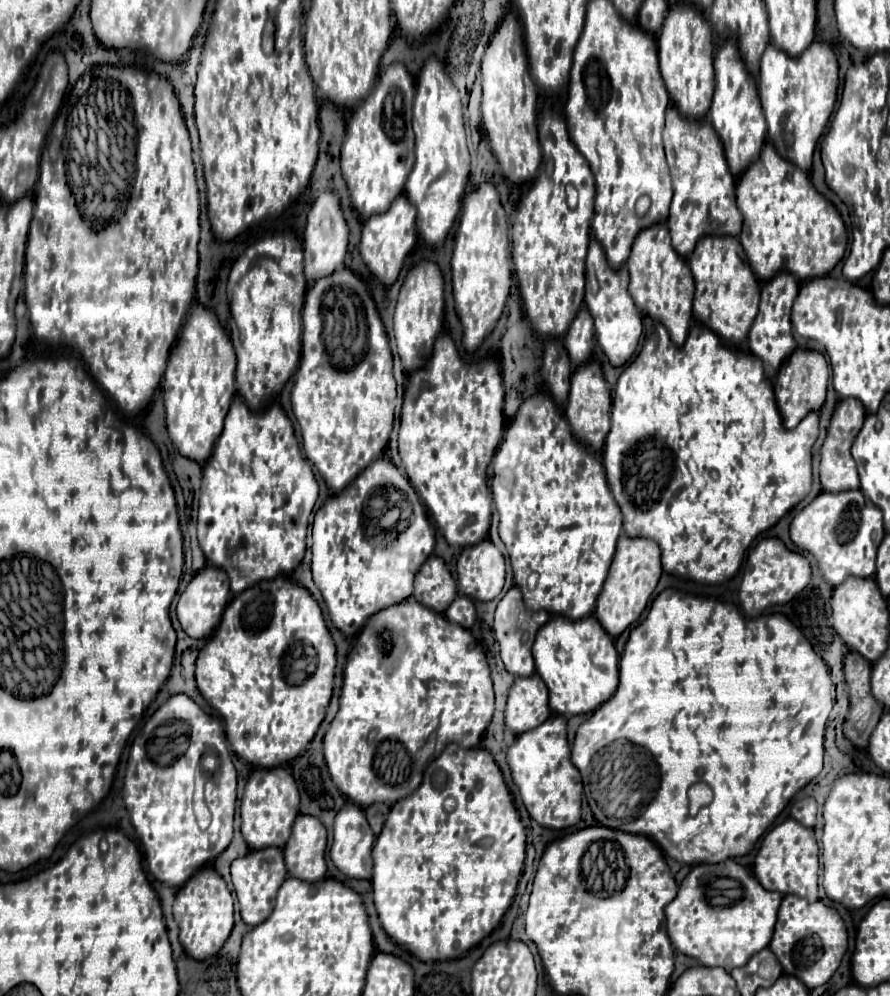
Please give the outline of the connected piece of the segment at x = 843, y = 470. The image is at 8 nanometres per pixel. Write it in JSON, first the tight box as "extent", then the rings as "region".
{"extent":[819,399,865,493],"region":[[[843,399],[835,407],[827,439],[825,439],[823,447],[821,447],[819,473],[821,473],[821,487],[823,487],[823,491],[839,493],[839,491],[849,491],[849,489],[859,489],[857,469],[855,469],[855,461],[851,457],[851,445],[853,445],[857,433],[861,431],[863,421],[865,421],[865,409],[863,409],[861,401],[857,401],[857,399]]]}

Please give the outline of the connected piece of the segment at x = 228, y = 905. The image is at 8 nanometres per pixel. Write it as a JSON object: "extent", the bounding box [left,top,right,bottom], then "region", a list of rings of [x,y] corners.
{"extent":[173,867,233,961],"region":[[[207,867],[197,871],[175,895],[173,915],[179,923],[179,941],[189,957],[205,961],[215,957],[233,929],[233,897],[223,881],[223,877]]]}

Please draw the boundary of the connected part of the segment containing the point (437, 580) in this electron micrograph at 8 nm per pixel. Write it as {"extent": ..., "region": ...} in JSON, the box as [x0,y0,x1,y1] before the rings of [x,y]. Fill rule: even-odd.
{"extent":[413,555,455,613],"region":[[[431,555],[415,577],[413,599],[435,613],[445,613],[455,597],[455,581],[443,559]]]}

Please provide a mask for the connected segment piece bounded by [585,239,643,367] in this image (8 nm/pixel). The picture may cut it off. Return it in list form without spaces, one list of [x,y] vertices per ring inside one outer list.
[[[591,239],[591,243],[589,243],[589,253],[587,253],[587,263],[585,263],[585,281],[587,281],[585,307],[593,317],[593,327],[595,327],[595,337],[599,341],[599,347],[603,349],[603,353],[607,355],[607,359],[613,367],[621,367],[635,353],[643,325],[641,325],[639,311],[627,289],[629,277],[625,277],[625,269],[613,271],[607,265],[605,253],[595,239]]]

